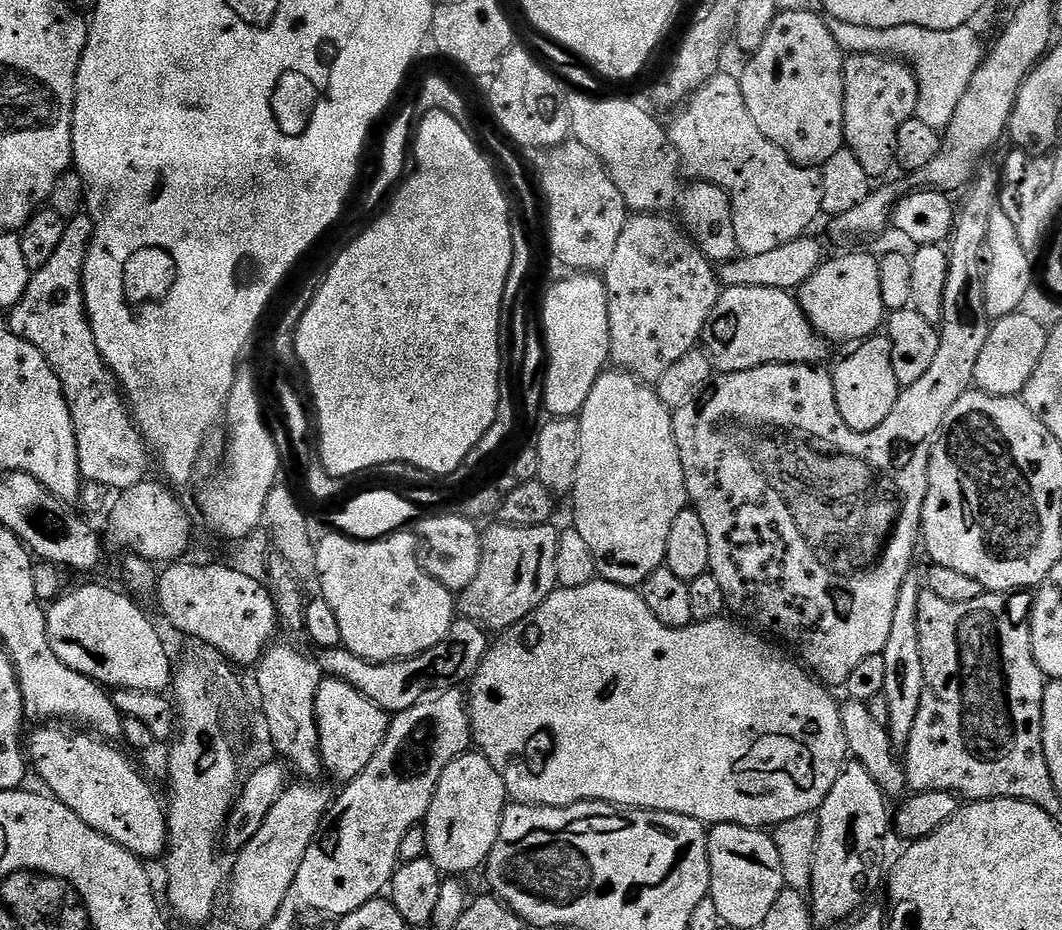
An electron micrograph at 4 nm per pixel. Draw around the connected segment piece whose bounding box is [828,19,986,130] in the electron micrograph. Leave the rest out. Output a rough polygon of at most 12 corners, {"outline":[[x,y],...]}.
{"outline":[[854,26],[840,51],[903,60],[915,119],[947,129],[986,55],[972,26]]}

